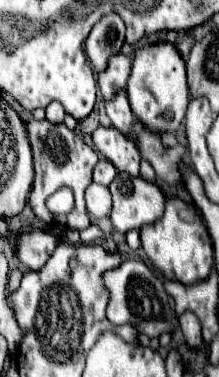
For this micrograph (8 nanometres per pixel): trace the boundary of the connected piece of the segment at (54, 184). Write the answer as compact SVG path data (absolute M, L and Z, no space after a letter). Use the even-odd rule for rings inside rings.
M46 118L44 120L30 120L26 124L26 132L28 132L28 140L34 152L34 170L36 170L36 180L34 180L34 188L30 192L30 206L36 214L36 218L40 218L46 224L56 224L62 222L66 228L72 230L84 230L88 228L90 216L86 212L86 202L84 202L84 192L86 188L92 184L92 170L98 162L98 154L82 140L78 138L72 130L66 128L66 124L52 124ZM60 186L68 186L74 190L76 196L76 208L72 216L66 216L62 220L58 220L48 208L46 208L46 200L48 196L52 196Z

